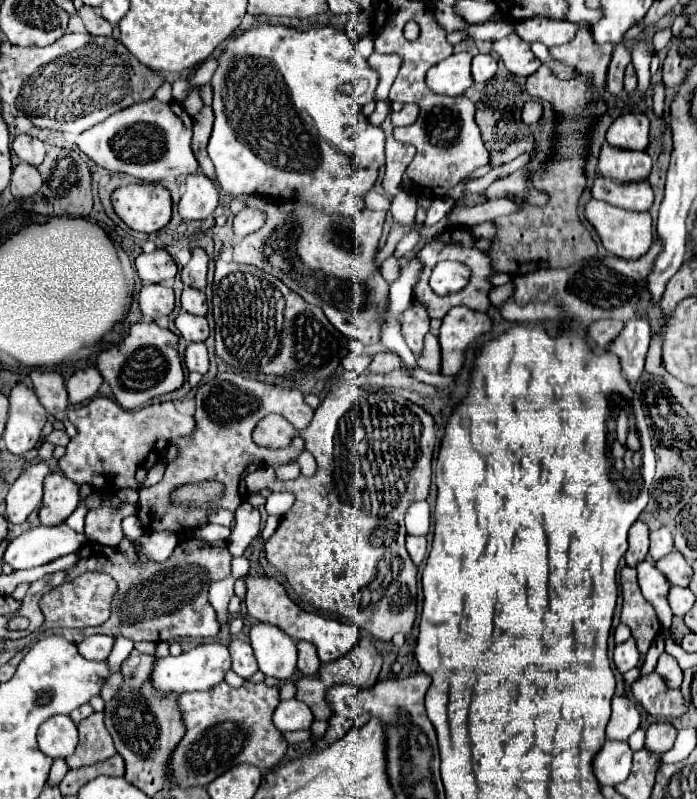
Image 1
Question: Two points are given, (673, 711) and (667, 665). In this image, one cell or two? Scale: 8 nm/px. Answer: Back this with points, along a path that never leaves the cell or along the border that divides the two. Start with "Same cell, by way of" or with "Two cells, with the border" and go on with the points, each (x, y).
Two cells, with the border (653, 672), (656, 672), (658, 675), (660, 675), (660, 677), (666, 682), (666, 685), (668, 685), (668, 687), (671, 687), (672, 689), (680, 688)

